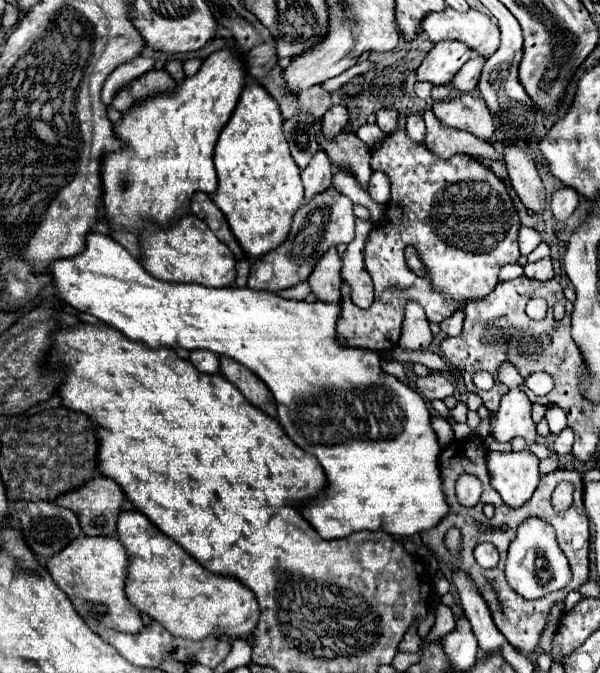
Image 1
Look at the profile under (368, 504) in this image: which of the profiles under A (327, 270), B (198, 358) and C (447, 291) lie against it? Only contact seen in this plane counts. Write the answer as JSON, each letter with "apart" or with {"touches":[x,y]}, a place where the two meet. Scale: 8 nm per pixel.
{"A":{"touches":[327,302]},"B":{"touches":[205,350]},"C":{"touches":[345,345]}}

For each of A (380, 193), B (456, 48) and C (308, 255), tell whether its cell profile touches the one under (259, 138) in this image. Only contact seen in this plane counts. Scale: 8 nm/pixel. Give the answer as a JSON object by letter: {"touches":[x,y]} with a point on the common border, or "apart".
{"A":"apart","B":"apart","C":{"touches":[283,239]}}

